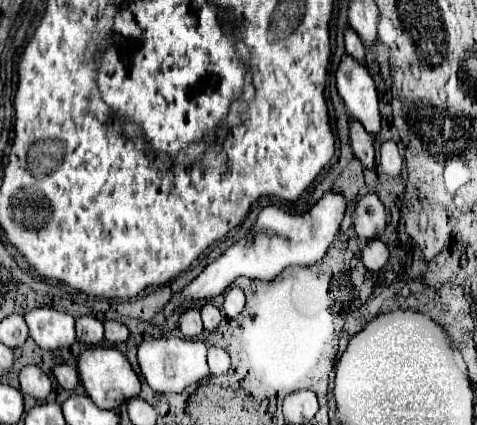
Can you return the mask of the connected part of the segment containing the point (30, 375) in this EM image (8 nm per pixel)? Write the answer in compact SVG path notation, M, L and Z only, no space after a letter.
M24 366L18 374L20 380L20 392L24 396L32 396L36 400L46 400L52 392L52 380L46 372L42 372L38 366Z

